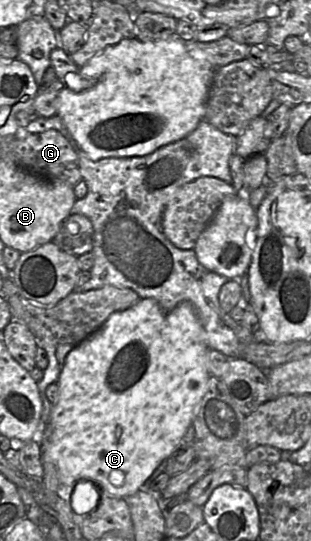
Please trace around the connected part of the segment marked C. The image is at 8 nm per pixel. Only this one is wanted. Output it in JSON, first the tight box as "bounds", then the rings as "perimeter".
{"bounds":[46,298,210,499],"perimeter":[[[141,298],[132,307],[112,313],[93,334],[75,345],[67,354],[61,368],[57,381],[58,400],[52,407],[50,421],[46,427],[46,452],[57,467],[60,484],[75,486],[80,480],[90,480],[97,485],[100,495],[120,499],[142,490],[145,482],[160,463],[174,453],[196,416],[200,402],[206,393],[210,376],[205,365],[205,355],[208,349],[202,325],[190,302],[181,302],[173,310],[164,311],[152,298]]]}

